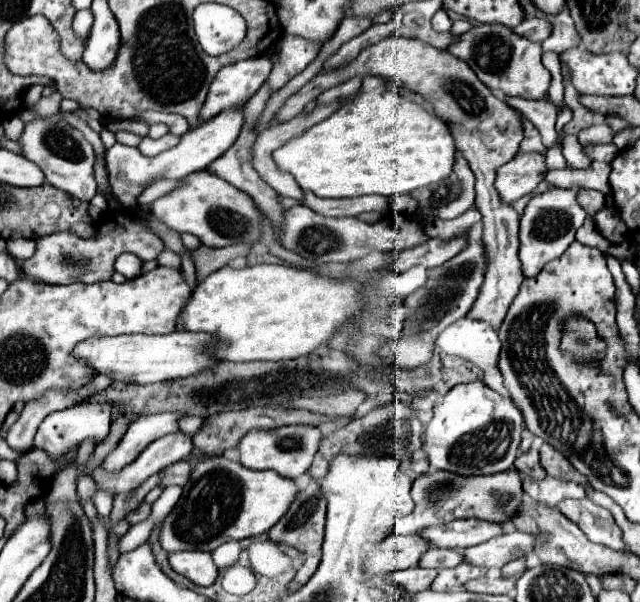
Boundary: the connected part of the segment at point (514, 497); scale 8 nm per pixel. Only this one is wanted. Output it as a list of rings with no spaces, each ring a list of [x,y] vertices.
[[[430,471],[412,483],[412,499],[416,507],[408,517],[398,519],[394,531],[404,535],[418,533],[432,525],[444,525],[452,519],[468,519],[468,517],[478,517],[492,523],[510,523],[510,515],[514,515],[514,507],[518,507],[522,495],[524,491],[518,471],[480,475],[480,477],[462,477],[462,475],[450,475],[448,471]]]

